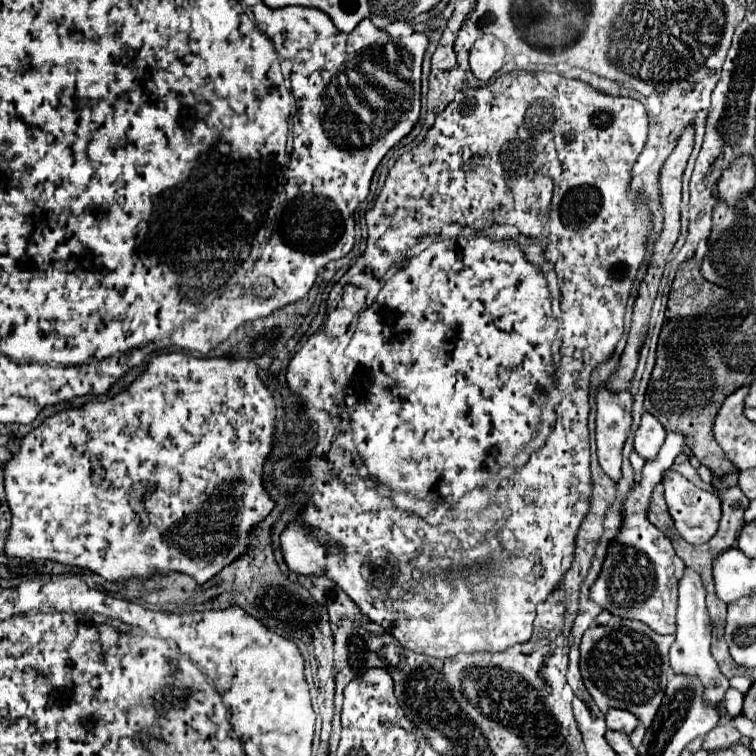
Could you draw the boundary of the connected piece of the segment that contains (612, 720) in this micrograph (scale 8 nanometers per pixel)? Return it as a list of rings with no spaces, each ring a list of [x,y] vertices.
[[[609,709],[605,713],[605,721],[607,721],[607,729],[623,731],[627,735],[639,725],[639,719],[635,715],[631,715],[629,711],[621,711],[621,709]]]

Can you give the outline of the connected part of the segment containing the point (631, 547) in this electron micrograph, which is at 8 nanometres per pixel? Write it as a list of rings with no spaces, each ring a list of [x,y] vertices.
[[[667,433],[663,447],[655,459],[649,459],[643,469],[639,483],[629,491],[621,507],[621,527],[615,539],[607,547],[607,555],[599,577],[589,589],[591,601],[601,605],[611,615],[621,619],[641,621],[661,635],[675,633],[677,613],[677,583],[685,571],[685,563],[677,557],[669,535],[657,529],[647,519],[647,507],[653,487],[663,479],[663,473],[673,465],[675,457],[683,451],[685,439],[681,433]]]

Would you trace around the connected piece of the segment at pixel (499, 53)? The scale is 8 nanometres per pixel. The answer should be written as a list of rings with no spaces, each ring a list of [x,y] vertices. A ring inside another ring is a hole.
[[[481,37],[471,51],[471,71],[477,79],[489,81],[505,65],[505,45],[493,37]]]

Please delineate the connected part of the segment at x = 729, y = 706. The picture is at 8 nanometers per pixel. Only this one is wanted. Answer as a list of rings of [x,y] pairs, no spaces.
[[[729,689],[725,695],[725,711],[735,717],[739,715],[743,709],[743,693],[739,693],[737,689]]]

